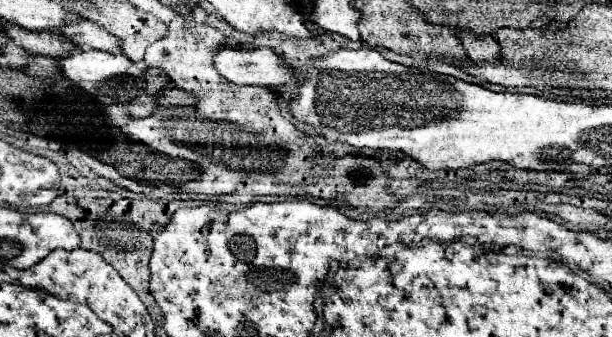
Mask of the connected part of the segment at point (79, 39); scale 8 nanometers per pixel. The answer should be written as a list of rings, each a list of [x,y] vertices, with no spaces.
[[[71,20],[65,26],[61,26],[57,32],[81,48],[97,48],[97,50],[105,50],[105,52],[121,50],[119,38],[115,38],[113,34],[109,34],[107,30],[103,30],[101,26],[97,26],[95,22],[89,22],[89,20],[79,20],[79,22]]]

